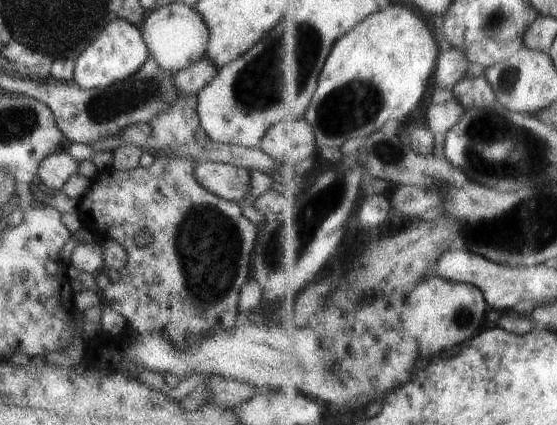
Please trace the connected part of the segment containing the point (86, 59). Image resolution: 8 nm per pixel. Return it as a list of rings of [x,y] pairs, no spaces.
[[[114,19],[83,50],[83,53],[74,59],[73,80],[83,89],[101,89],[115,85],[135,75],[137,70],[147,63],[149,56],[141,30],[124,19]]]

